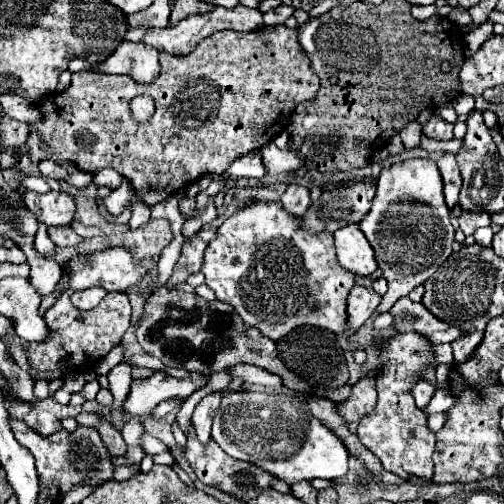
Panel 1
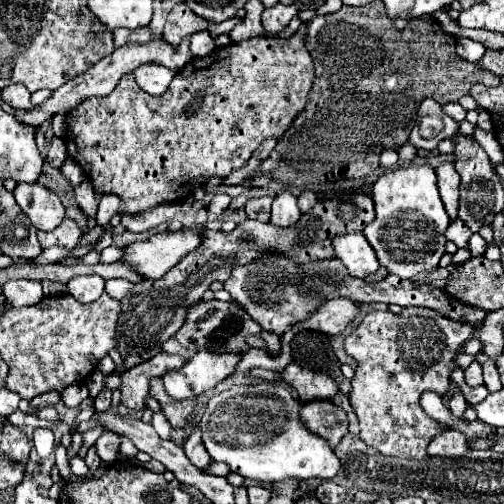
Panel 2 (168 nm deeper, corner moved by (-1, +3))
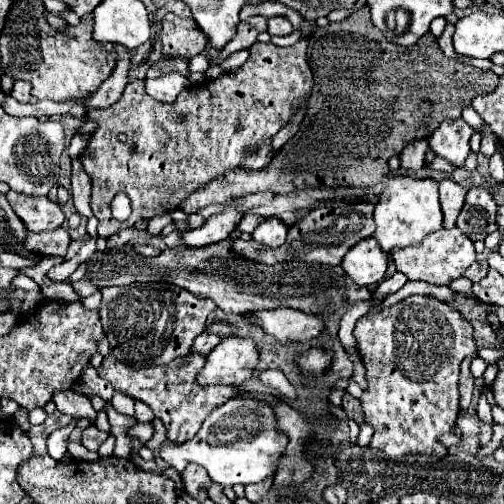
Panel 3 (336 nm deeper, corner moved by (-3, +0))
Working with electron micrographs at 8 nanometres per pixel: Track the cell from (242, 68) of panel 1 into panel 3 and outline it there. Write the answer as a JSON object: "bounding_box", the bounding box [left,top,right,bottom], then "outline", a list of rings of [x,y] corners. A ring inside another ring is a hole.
{"bounding_box":[80,38,312,238],"outline":[[[302,38],[298,44],[288,48],[280,48],[272,42],[256,42],[250,48],[250,58],[242,68],[224,72],[214,80],[204,80],[196,86],[186,88],[172,104],[152,100],[144,92],[144,80],[130,80],[118,102],[108,108],[88,110],[86,116],[96,124],[96,130],[90,134],[90,140],[80,154],[80,162],[86,174],[92,178],[90,208],[100,220],[98,236],[110,238],[122,228],[132,228],[138,220],[150,220],[154,216],[172,212],[180,208],[178,204],[182,204],[182,200],[188,198],[194,190],[234,168],[264,168],[270,162],[272,152],[260,148],[268,142],[270,136],[274,136],[292,120],[292,116],[312,92],[312,70],[308,66],[306,46],[308,38]],[[118,192],[126,192],[132,202],[132,214],[124,222],[114,220],[110,212],[110,202]]]}

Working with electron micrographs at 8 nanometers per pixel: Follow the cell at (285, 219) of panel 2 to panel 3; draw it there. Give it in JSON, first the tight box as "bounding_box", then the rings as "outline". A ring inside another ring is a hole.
{"bounding_box":[252,218,288,248],"outline":[[[266,218],[254,232],[252,232],[252,238],[270,246],[270,248],[276,248],[280,244],[284,244],[286,240],[286,234],[288,234],[288,226],[280,220],[280,218]]]}

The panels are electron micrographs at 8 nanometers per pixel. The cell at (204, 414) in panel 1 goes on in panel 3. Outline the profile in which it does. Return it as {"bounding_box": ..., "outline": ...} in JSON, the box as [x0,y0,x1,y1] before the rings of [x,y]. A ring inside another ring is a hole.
{"bounding_box":[182,464,212,502],"outline":[[[188,464],[182,472],[184,478],[184,490],[196,498],[198,502],[204,502],[208,498],[208,488],[212,486],[212,480],[208,472],[200,464]]]}

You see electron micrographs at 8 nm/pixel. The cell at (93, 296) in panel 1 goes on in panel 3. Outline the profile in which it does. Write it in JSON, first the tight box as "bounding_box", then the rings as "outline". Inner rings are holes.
{"bounding_box":[72,280,98,298],"outline":[[[78,280],[78,282],[72,282],[72,288],[76,290],[76,294],[78,294],[80,298],[92,296],[92,294],[98,290],[90,280]]]}

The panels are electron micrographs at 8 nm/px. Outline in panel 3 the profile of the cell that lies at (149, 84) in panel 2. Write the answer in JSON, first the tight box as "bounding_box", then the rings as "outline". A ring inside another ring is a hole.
{"bounding_box":[146,74,190,102],"outline":[[[162,74],[158,78],[148,78],[146,82],[146,94],[160,102],[172,102],[176,96],[190,86],[190,80],[180,74]]]}

